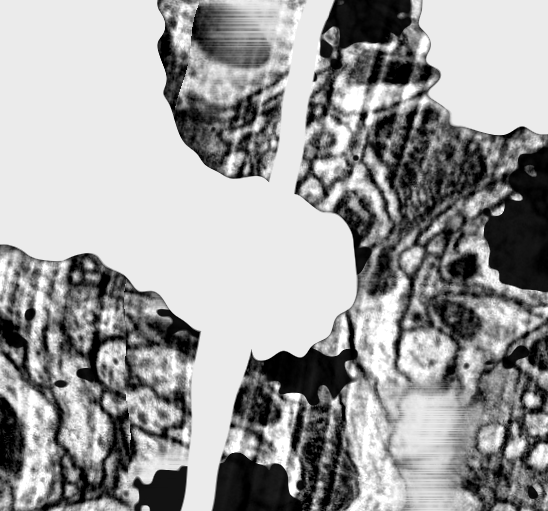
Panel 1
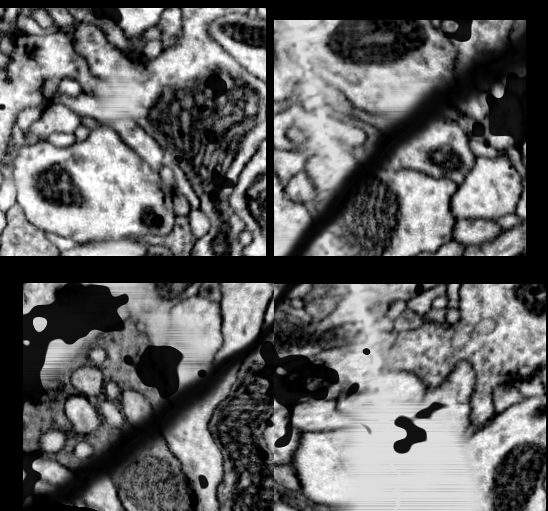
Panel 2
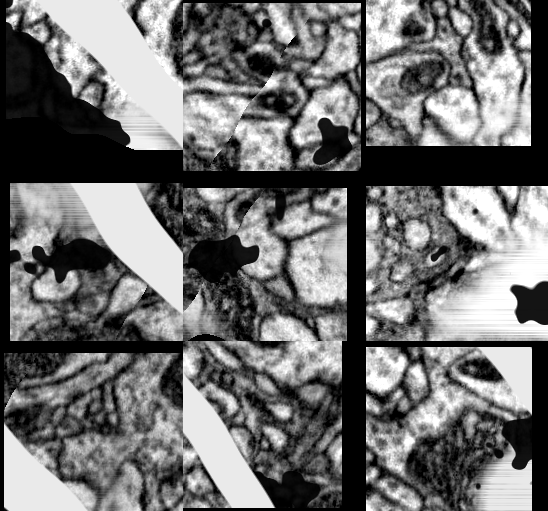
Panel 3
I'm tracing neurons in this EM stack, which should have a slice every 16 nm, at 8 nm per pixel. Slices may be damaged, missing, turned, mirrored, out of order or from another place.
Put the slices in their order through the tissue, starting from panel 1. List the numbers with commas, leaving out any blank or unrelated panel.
1, 2, 3

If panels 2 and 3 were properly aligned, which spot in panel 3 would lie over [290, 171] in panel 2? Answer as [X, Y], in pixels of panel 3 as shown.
[185, 467]

